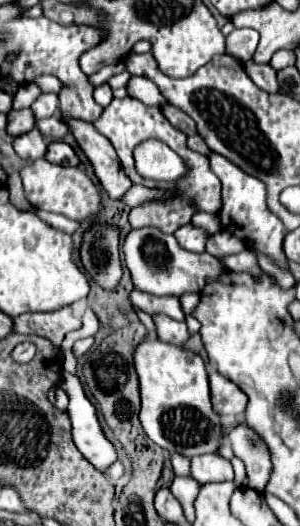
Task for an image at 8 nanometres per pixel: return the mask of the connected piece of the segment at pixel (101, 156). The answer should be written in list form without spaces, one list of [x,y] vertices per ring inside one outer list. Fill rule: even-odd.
[[[67,117],[65,123],[69,125],[77,145],[83,149],[83,153],[91,161],[101,187],[107,191],[107,195],[111,199],[119,199],[131,187],[131,181],[123,173],[123,169],[119,165],[119,157],[111,145],[111,141],[107,137],[103,137],[93,127],[93,123],[79,121],[73,117]]]

